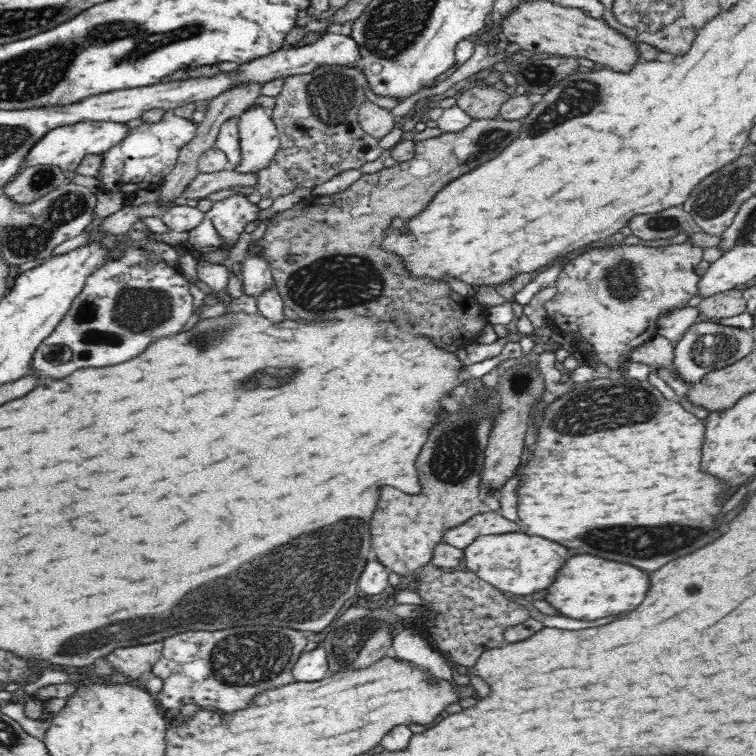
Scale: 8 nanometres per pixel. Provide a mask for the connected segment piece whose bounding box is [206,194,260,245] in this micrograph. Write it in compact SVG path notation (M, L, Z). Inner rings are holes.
M234 194L213 202L206 216L216 227L221 244L226 242L235 245L246 224L258 220L259 210L258 205L248 201L246 196Z

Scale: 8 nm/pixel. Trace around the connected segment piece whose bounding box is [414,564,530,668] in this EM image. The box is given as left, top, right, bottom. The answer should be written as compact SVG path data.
M428 564L421 566L418 571L414 572L414 576L416 576L414 582L418 581L418 596L424 600L425 606L432 610L429 616L423 618L422 624L416 624L418 626L416 630L420 631L420 628L425 630L425 632L420 632L426 633L429 643L441 655L448 654L447 662L452 662L452 668L454 668L454 664L472 666L474 660L478 660L478 656L484 650L504 646L506 644L504 642L506 628L516 626L530 617L526 606L512 601L509 594L502 593L501 590L489 585L472 571L445 570Z

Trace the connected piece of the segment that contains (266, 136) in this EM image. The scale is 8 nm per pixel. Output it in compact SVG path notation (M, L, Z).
M250 105L238 119L241 162L236 171L257 173L269 165L279 149L278 129L270 110L260 105Z

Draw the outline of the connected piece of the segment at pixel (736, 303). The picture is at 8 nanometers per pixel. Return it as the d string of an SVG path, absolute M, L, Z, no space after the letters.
M735 289L704 298L697 308L712 319L732 318L748 310L743 292Z

